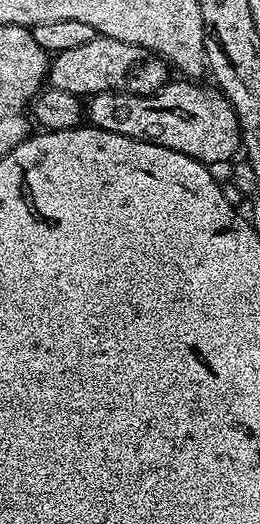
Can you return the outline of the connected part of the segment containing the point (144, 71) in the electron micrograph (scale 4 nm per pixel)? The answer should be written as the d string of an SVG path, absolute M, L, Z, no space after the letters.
M97 36L94 40L90 40L90 44L82 44L78 48L70 48L70 52L55 55L48 67L46 82L53 90L61 90L62 92L70 92L81 96L91 96L102 92L110 92L111 90L115 94L150 95L155 90L160 90L164 87L164 83L169 81L169 78L170 67L167 61L161 58L159 54L150 52L146 48L138 48L134 44L126 44L122 40Z

